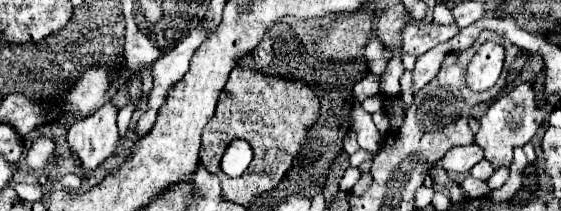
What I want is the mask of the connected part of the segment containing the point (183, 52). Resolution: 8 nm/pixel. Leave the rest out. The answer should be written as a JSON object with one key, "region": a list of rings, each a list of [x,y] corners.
{"region":[[[199,20],[199,24],[193,26],[191,36],[183,38],[169,54],[161,56],[155,62],[155,66],[153,66],[153,90],[149,92],[149,110],[137,122],[137,134],[139,136],[145,136],[153,128],[157,110],[161,108],[161,104],[167,96],[167,90],[173,86],[173,82],[179,82],[181,76],[185,76],[185,72],[189,70],[191,56],[201,46],[205,36],[207,36],[207,32],[203,26],[203,20]]]}

